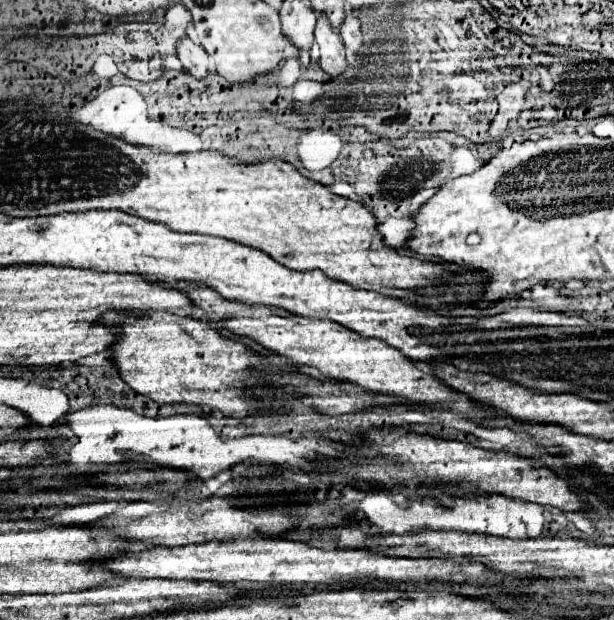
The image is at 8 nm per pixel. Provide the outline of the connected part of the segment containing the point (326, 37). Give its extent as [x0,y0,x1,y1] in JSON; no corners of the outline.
[316,16,346,76]

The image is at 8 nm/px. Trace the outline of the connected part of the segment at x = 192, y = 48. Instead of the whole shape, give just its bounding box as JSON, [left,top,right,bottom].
[178,38,208,78]

